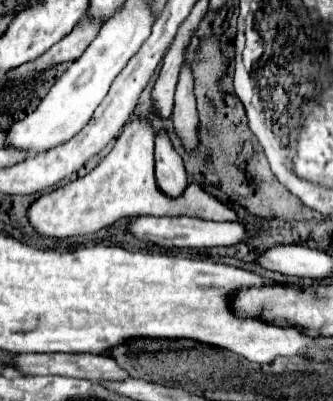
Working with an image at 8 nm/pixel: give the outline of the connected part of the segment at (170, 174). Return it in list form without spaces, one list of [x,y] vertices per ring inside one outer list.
[[[166,130],[156,134],[156,182],[168,196],[180,196],[188,186],[182,158],[174,150]]]

